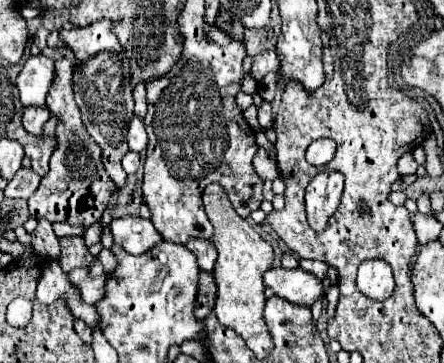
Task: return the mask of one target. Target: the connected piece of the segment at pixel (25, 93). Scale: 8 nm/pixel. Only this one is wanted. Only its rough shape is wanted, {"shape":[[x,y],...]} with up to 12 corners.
{"shape":[[31,56],[17,76],[21,104],[47,108],[53,60]]}

